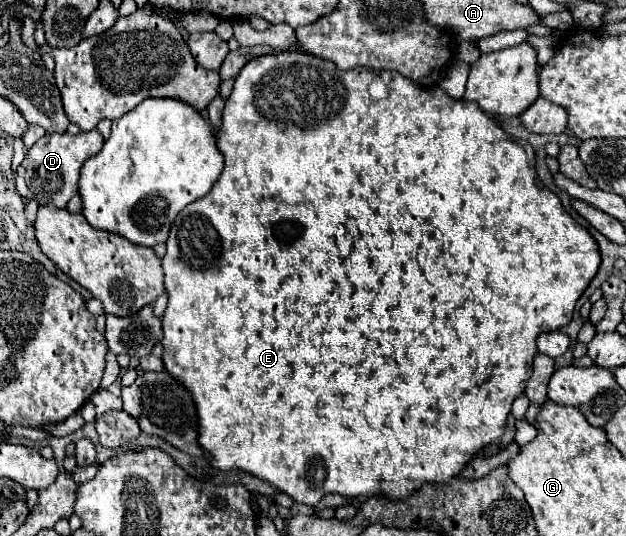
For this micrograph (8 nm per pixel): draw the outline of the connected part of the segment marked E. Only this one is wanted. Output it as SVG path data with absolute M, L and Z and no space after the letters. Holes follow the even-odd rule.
M272 53L272 55L262 55L256 57L254 61L246 63L244 69L238 73L234 81L232 95L224 107L222 113L222 131L216 135L218 137L218 147L226 159L224 171L214 183L212 191L204 195L202 199L190 203L180 211L176 217L170 237L166 241L166 255L162 259L164 267L164 287L170 295L168 307L162 315L162 329L164 329L164 367L166 371L182 381L186 389L192 393L196 399L198 407L198 431L200 431L200 445L204 451L212 455L212 465L216 469L244 469L268 483L272 483L276 489L284 491L298 503L306 505L316 505L324 493L338 493L342 497L372 497L378 493L384 493L386 497L398 497L404 499L412 491L416 491L424 481L436 481L436 483L448 483L452 477L456 477L466 463L472 459L474 453L478 453L482 447L494 443L502 435L502 427L506 423L506 417L510 415L512 401L524 393L524 385L530 379L532 373L532 361L534 355L538 353L536 349L536 337L540 333L548 331L558 331L560 327L568 325L574 313L574 305L580 299L580 295L586 291L588 283L594 279L594 275L600 269L600 251L598 243L594 237L572 219L570 213L560 205L560 199L556 193L552 193L548 187L540 185L538 173L536 173L536 153L534 147L528 141L514 139L510 137L504 129L494 125L484 111L472 101L456 101L448 97L440 87L422 87L414 81L408 81L408 77L396 73L396 71L378 71L378 69L368 69L368 67L356 67L356 69L336 69L332 61L324 61L320 57L312 57L308 53ZM382 79L388 87L388 97L386 99L372 99L368 93L368 87L372 81Z

